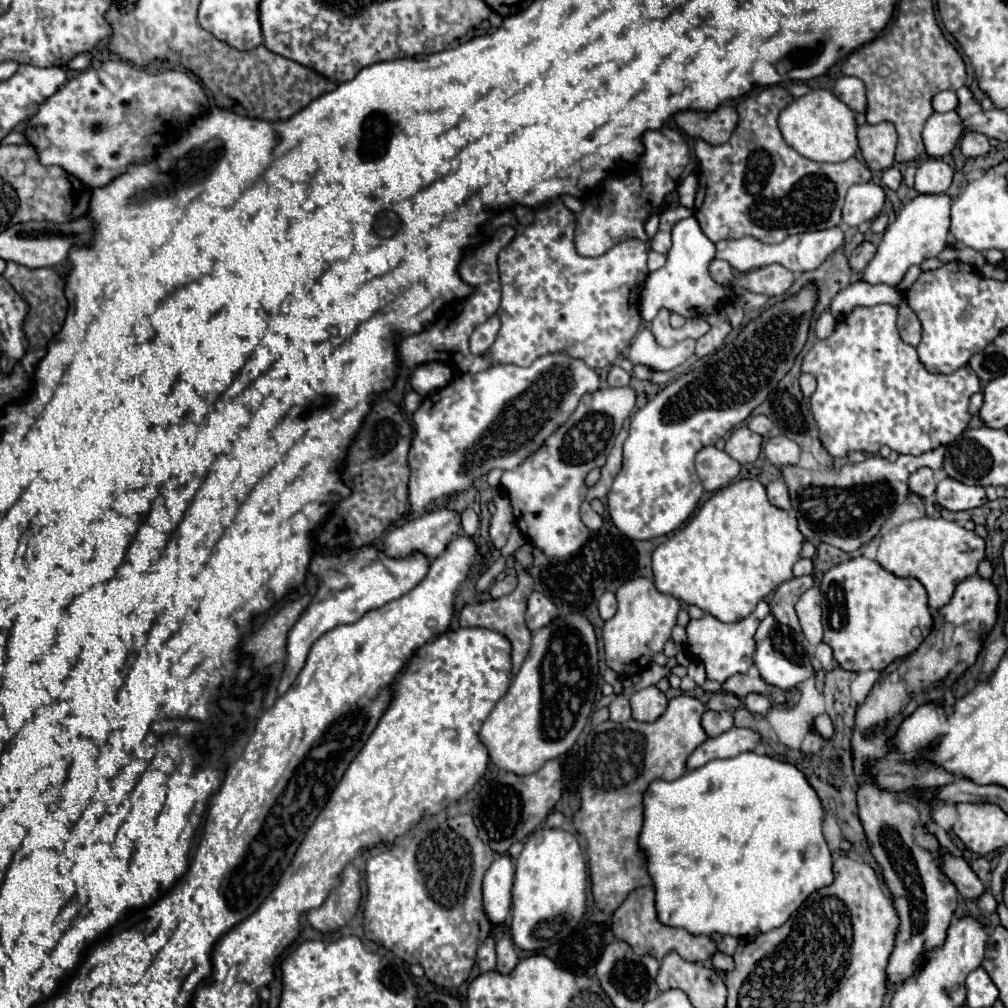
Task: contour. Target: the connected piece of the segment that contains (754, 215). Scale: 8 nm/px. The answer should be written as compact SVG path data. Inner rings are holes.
M769 86L753 96L747 96L743 102L737 104L739 126L725 144L711 146L703 140L695 142L695 156L697 156L695 174L699 178L699 188L693 214L709 240L719 242L719 240L739 240L741 236L753 236L763 244L777 244L791 234L809 230L827 230L839 226L847 190L857 182L871 180L871 170L857 158L849 158L839 164L821 164L797 154L783 140L781 130L777 126L781 110L785 110L791 102L793 96L783 86ZM759 174L767 174L761 190L759 190Z

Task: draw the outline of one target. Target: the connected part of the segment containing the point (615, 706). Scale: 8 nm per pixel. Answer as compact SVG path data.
M615 696L613 702L609 704L609 712L611 712L611 720L613 722L625 722L631 718L631 706L627 696Z

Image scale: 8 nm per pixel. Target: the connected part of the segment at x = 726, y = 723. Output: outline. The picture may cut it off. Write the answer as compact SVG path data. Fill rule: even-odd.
M707 710L703 714L701 726L707 732L707 736L719 736L721 732L727 732L729 728L733 728L733 716L729 712L713 712L713 710Z

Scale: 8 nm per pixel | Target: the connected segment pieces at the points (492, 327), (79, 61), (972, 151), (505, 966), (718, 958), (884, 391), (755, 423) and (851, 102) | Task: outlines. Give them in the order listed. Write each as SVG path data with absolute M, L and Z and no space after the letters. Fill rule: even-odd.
M497 314L493 318L489 318L485 324L477 326L475 332L471 334L471 352L475 356L483 356L491 346L493 346L493 340L497 338L497 332L499 332L499 318Z
M79 54L79 56L75 56L69 64L67 64L67 68L69 70L73 70L73 72L81 72L81 70L85 70L87 66L91 64L91 54Z
M969 130L969 132L965 132L961 136L959 148L961 148L961 152L963 152L965 158L969 158L969 156L981 156L981 154L989 152L989 140L987 140L987 136Z
M505 926L503 938L497 942L497 972L509 974L519 962L519 956L515 952L515 944L511 940L511 928Z
M715 952L713 958L711 958L711 962L713 962L713 966L715 966L719 972L727 972L727 970L733 970L733 968L735 968L733 958L727 956L727 954L723 954L723 952Z
M889 304L855 308L837 322L829 338L819 340L803 358L801 370L817 378L817 390L811 396L811 412L819 424L823 444L835 458L845 458L849 452L857 450L877 454L883 444L899 454L919 456L941 444L949 444L967 428L969 398L981 390L977 374L969 366L963 366L953 374L927 372L917 358L917 350L899 338L895 318L897 310Z
M755 416L755 418L751 418L751 422L747 426L749 426L749 430L753 430L753 432L763 436L773 428L773 422L767 416Z
M841 76L833 86L833 94L845 102L853 112L865 112L865 84L855 76Z

